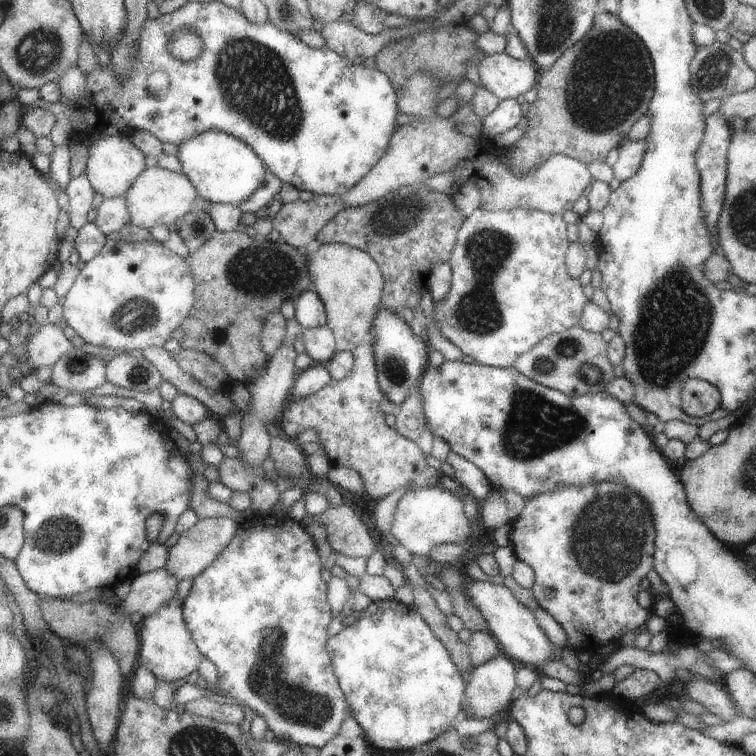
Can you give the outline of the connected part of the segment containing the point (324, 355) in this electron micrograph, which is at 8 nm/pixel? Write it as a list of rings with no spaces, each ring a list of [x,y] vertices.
[[[328,326],[306,329],[304,333],[306,351],[317,364],[331,363],[339,355],[339,341],[334,330]]]

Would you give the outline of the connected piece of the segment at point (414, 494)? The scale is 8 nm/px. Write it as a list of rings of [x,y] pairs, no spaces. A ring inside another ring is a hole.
[[[428,486],[410,490],[402,498],[396,512],[394,536],[411,554],[416,554],[432,562],[432,550],[448,544],[466,545],[472,532],[473,524],[466,517],[463,497],[446,490],[442,486]]]

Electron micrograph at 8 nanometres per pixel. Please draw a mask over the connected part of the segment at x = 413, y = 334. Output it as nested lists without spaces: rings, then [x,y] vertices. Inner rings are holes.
[[[383,308],[380,316],[376,316],[375,331],[372,341],[376,344],[376,364],[379,365],[380,387],[387,394],[388,400],[399,408],[420,384],[429,367],[429,346],[419,333],[419,329],[410,327],[405,318],[400,318],[392,310]]]

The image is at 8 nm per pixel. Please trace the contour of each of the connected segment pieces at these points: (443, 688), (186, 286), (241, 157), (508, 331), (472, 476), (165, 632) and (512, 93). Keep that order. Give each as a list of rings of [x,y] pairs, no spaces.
[[[395,599],[374,601],[362,612],[363,615],[360,620],[350,627],[346,627],[328,642],[328,652],[332,652],[332,658],[336,660],[336,674],[339,677],[344,692],[347,693],[348,700],[352,702],[352,708],[356,712],[355,719],[363,727],[365,731],[364,736],[368,738],[370,744],[379,748],[393,750],[394,752],[402,752],[402,750],[414,751],[423,745],[433,742],[436,738],[442,736],[444,732],[448,732],[450,726],[458,722],[461,710],[466,702],[464,693],[467,686],[464,685],[461,674],[458,671],[458,666],[454,664],[454,660],[452,660],[450,652],[448,652],[448,646],[440,640],[438,634],[435,633],[435,630],[428,624],[426,618],[420,613],[420,610],[416,610],[412,605],[402,604],[402,602],[398,602]]]
[[[110,238],[104,250],[82,269],[80,278],[62,304],[64,317],[71,333],[79,335],[88,343],[105,345],[114,352],[132,353],[152,346],[164,347],[196,309],[196,286],[195,273],[188,260],[172,254],[163,247],[162,242],[154,239],[126,242]]]
[[[204,132],[194,140],[179,146],[179,157],[184,162],[185,174],[199,189],[202,199],[214,203],[225,203],[240,207],[250,196],[266,183],[267,165],[246,142],[238,140],[226,132]]]
[[[480,208],[474,210],[468,218],[465,218],[456,238],[451,257],[448,260],[452,272],[450,292],[448,292],[448,296],[442,302],[437,302],[436,310],[434,310],[434,318],[436,318],[436,322],[438,322],[440,330],[442,330],[442,336],[448,338],[448,342],[458,346],[464,355],[474,358],[476,363],[500,368],[513,367],[518,356],[521,356],[524,352],[530,350],[532,346],[540,343],[546,336],[575,326],[576,322],[580,320],[582,308],[586,306],[589,300],[584,295],[582,284],[580,284],[579,280],[568,276],[566,271],[565,257],[571,244],[568,241],[567,226],[563,216],[560,214],[536,212],[536,210],[530,209],[518,210],[518,208],[510,210],[510,212],[488,212],[486,209],[480,210]]]
[[[451,451],[444,460],[454,469],[454,480],[459,482],[464,489],[470,490],[470,494],[476,499],[478,507],[481,509],[488,502],[488,496],[494,490],[494,486],[488,481],[487,474],[471,461],[465,460]]]
[[[176,596],[172,602],[168,602],[164,608],[160,608],[156,614],[145,618],[140,632],[142,636],[142,652],[139,663],[155,667],[160,676],[169,682],[175,682],[187,678],[192,670],[198,671],[204,656],[188,630],[184,611],[185,601]]]
[[[505,52],[486,55],[477,70],[481,86],[500,101],[524,95],[536,87],[540,76],[540,71],[528,55],[524,60],[516,60]]]

